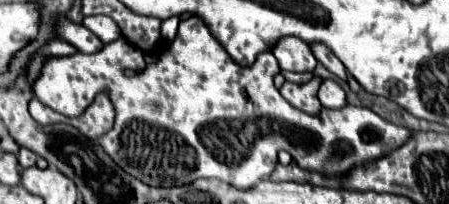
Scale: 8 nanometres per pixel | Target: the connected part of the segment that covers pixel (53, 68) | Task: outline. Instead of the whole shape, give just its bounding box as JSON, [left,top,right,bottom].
[34,16,410,188]

